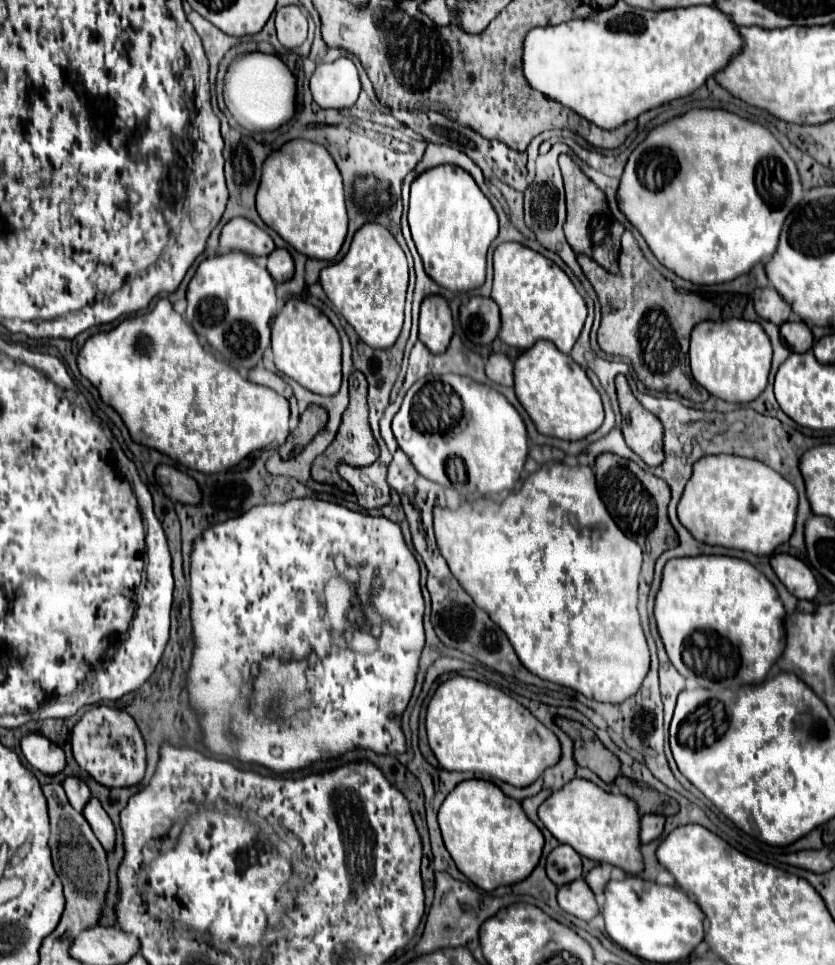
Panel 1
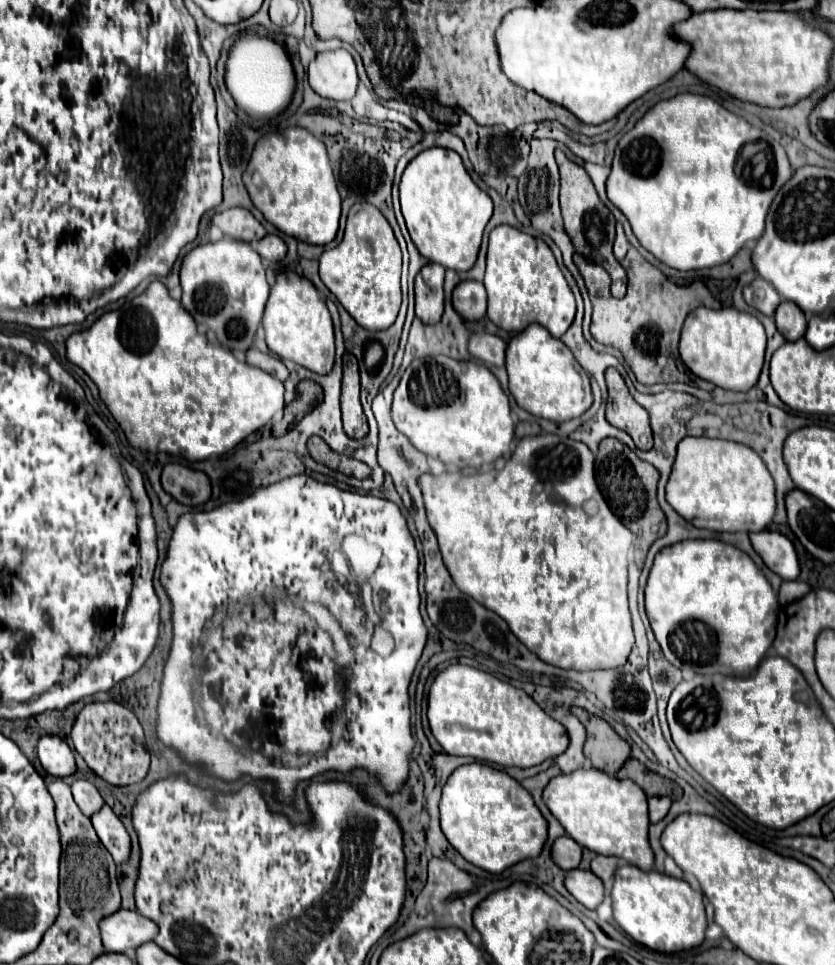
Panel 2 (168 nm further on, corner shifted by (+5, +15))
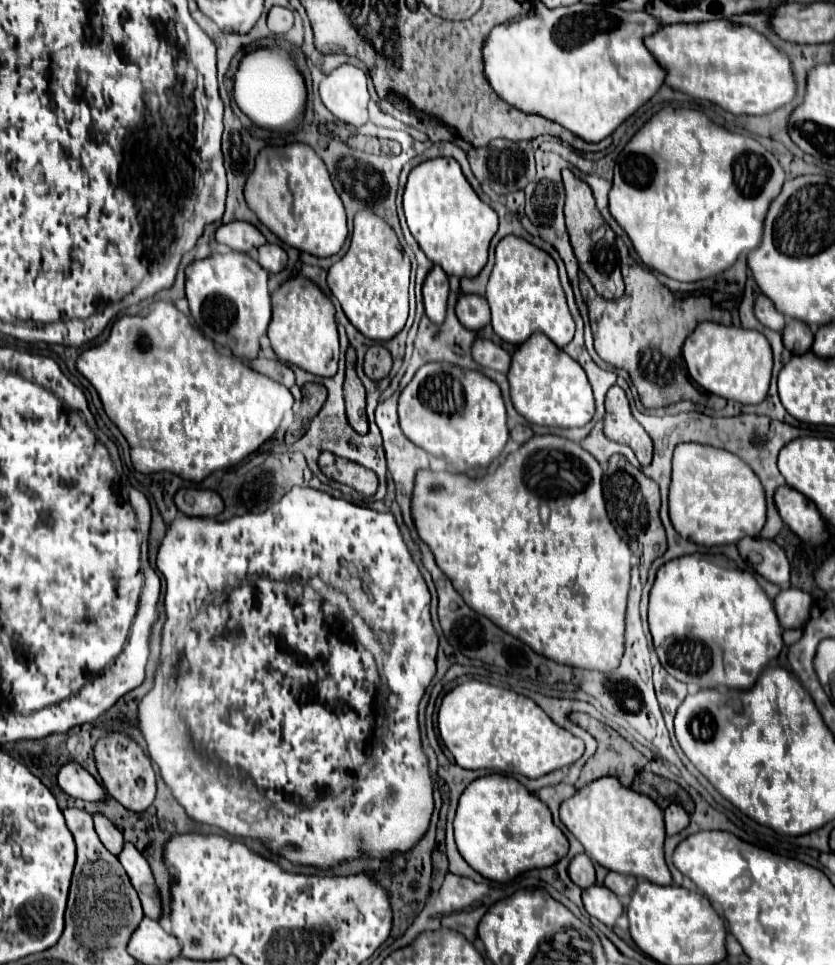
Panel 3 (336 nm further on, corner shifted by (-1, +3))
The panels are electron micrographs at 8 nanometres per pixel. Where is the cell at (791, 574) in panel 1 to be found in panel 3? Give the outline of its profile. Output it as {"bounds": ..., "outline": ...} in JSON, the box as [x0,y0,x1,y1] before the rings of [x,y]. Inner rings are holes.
{"bounds":[738,537,790,587],"outline":[[[752,537],[752,539],[742,539],[738,543],[740,553],[746,557],[748,551],[756,551],[762,555],[762,563],[756,565],[756,573],[760,573],[764,579],[770,583],[786,587],[790,581],[790,563],[786,559],[786,553],[770,539],[764,537]]]}

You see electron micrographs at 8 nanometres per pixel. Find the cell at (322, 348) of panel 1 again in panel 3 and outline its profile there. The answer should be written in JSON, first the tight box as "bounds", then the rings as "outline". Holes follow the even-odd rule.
{"bounds":[268,277,338,377],"outline":[[[306,277],[288,279],[272,293],[272,321],[268,325],[268,337],[282,363],[298,365],[320,377],[332,377],[338,369],[338,331],[334,305],[322,293],[322,289]]]}

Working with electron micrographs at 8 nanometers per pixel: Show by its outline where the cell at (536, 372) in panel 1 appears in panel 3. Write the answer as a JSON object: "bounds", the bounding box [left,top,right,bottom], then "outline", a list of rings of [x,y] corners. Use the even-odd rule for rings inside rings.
{"bounds":[508,333,594,427],"outline":[[[532,333],[511,357],[508,383],[514,409],[530,423],[546,427],[584,427],[594,417],[590,383],[578,361],[558,349],[544,333]]]}

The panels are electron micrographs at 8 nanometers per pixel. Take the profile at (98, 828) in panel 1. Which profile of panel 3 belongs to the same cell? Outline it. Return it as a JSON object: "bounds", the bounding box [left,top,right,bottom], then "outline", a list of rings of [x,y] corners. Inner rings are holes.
{"bounds":[118,843,162,921],"outline":[[[126,843],[124,851],[118,855],[118,859],[120,859],[122,867],[126,869],[134,889],[138,891],[138,897],[142,901],[146,917],[160,921],[162,919],[162,903],[160,903],[154,875],[150,873],[150,865],[144,861],[144,857],[138,853],[138,849],[130,843]]]}

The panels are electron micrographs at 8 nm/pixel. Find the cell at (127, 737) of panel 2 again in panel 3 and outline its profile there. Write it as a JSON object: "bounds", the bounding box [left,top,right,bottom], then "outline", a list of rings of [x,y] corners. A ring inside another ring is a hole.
{"bounds":[96,733,156,813],"outline":[[[108,733],[96,745],[96,767],[110,797],[134,813],[144,813],[156,795],[156,775],[150,757],[126,735]]]}

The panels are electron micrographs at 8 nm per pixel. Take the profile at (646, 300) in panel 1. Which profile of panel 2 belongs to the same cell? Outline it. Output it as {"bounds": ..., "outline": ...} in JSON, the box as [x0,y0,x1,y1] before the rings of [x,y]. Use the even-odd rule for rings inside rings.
{"bounds":[574,225,720,385],"outline":[[[618,225],[618,233],[616,233],[616,259],[622,263],[622,267],[628,273],[628,291],[626,291],[626,297],[622,297],[622,299],[612,297],[610,275],[608,275],[608,271],[604,271],[602,265],[596,265],[594,261],[580,257],[580,253],[576,253],[576,257],[574,257],[574,263],[578,265],[578,269],[586,281],[586,287],[588,287],[588,293],[590,293],[590,299],[594,305],[592,327],[590,327],[592,337],[602,345],[618,347],[622,351],[626,363],[632,367],[636,379],[644,385],[672,383],[672,381],[692,383],[690,371],[686,371],[686,365],[682,363],[680,353],[678,353],[680,329],[684,325],[686,315],[692,309],[696,309],[698,305],[718,309],[720,303],[710,295],[710,291],[706,287],[704,287],[704,293],[700,299],[696,293],[692,297],[686,297],[678,285],[668,281],[658,267],[650,265],[628,243],[622,225]]]}

